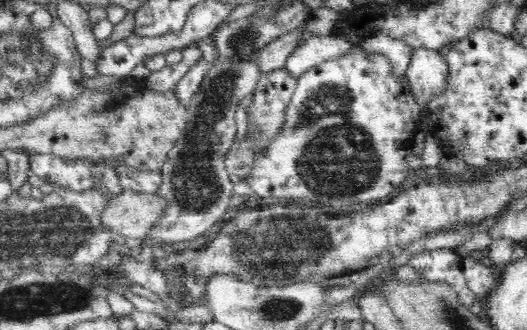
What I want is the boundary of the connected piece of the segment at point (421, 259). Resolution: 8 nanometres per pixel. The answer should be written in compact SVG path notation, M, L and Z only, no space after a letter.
M453 249L424 250L413 254L408 264L418 273L417 281L446 284L455 291L461 305L469 308L477 300L464 276L462 258Z

